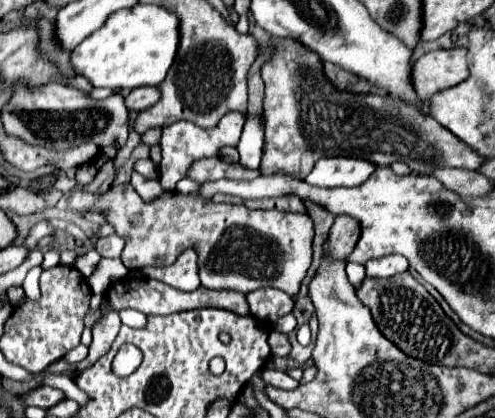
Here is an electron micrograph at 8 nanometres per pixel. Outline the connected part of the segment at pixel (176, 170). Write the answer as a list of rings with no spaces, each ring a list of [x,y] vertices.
[[[229,111],[221,117],[219,125],[215,129],[199,129],[197,125],[191,125],[187,121],[179,121],[175,125],[169,125],[163,129],[163,137],[161,137],[161,147],[163,147],[163,161],[159,165],[159,183],[165,191],[173,191],[175,183],[179,179],[183,179],[189,171],[189,167],[205,157],[217,157],[219,151],[227,145],[235,147],[239,143],[239,135],[241,135],[241,127],[243,127],[243,117],[239,111]]]

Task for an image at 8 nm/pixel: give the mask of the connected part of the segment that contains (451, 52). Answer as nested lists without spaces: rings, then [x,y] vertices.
[[[435,49],[419,57],[413,65],[413,85],[423,101],[435,93],[455,87],[469,77],[467,49]]]

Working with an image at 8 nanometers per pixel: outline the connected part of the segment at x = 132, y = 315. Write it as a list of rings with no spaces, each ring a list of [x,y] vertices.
[[[125,309],[121,315],[121,321],[123,325],[129,325],[129,327],[145,327],[145,315],[141,311],[131,311],[131,309]]]

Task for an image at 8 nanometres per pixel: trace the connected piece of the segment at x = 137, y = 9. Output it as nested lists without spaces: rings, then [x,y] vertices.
[[[135,5],[133,9],[123,9],[113,13],[107,23],[91,33],[73,49],[71,63],[75,73],[87,77],[93,87],[123,87],[135,89],[143,85],[159,85],[179,47],[179,19],[173,11],[159,5]]]

